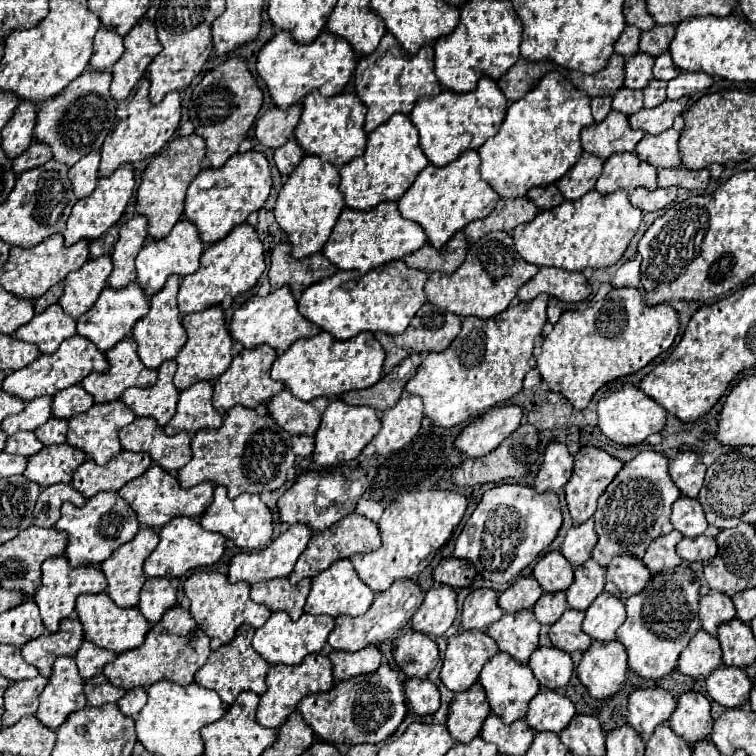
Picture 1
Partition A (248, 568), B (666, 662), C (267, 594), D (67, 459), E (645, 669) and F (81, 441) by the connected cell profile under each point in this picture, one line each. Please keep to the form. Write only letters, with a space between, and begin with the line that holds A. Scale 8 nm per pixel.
A
B E
C
D
F

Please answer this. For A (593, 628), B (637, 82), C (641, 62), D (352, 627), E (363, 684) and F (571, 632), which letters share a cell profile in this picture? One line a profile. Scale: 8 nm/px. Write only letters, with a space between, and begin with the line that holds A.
A
B C
D
E
F

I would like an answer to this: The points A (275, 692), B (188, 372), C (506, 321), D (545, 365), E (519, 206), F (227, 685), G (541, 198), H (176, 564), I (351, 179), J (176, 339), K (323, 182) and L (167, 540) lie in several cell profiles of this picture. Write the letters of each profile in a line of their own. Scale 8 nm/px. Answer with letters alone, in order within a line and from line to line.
A
B
C
D
E
F
G
H L
I
J
K

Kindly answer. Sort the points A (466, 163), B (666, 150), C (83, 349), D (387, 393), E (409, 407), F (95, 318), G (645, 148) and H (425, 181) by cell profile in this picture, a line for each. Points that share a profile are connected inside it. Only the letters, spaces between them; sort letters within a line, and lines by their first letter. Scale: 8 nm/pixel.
A H
B G
C
D
E
F

